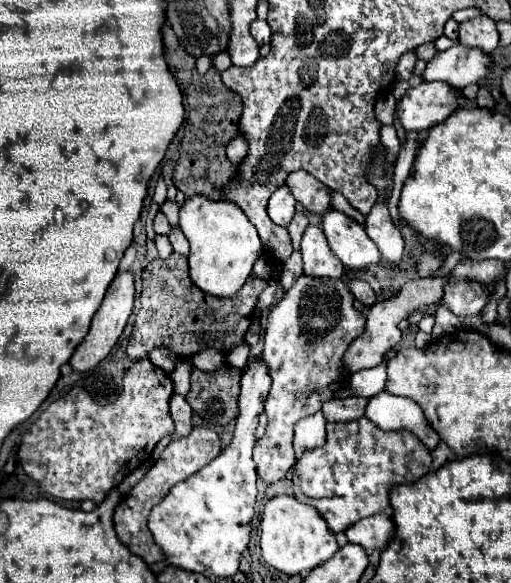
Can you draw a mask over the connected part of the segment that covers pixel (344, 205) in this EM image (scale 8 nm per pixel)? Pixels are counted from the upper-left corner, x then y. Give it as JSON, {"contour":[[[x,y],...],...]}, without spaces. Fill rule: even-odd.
{"contour":[[[329,191],[329,195],[331,195],[331,205],[333,205],[335,209],[347,213],[347,215],[353,217],[355,221],[361,221],[361,225],[365,223],[365,215],[361,215],[357,209],[353,209],[353,207],[349,205],[349,201],[347,201],[341,193],[337,193],[337,191]]]}

